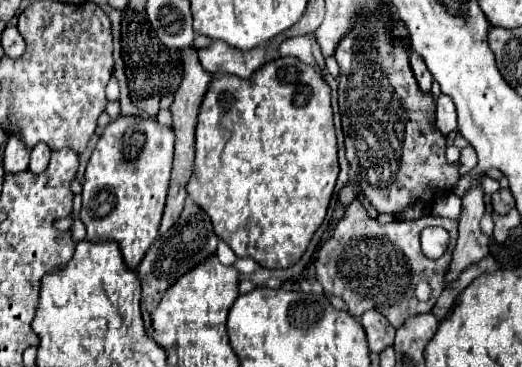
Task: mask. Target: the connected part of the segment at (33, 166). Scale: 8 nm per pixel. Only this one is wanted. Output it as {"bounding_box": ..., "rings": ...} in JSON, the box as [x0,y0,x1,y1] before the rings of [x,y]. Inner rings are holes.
{"bounding_box":[29,143,51,173],"rings":[[[37,143],[37,147],[33,147],[33,151],[31,151],[29,171],[43,173],[47,169],[47,165],[49,165],[49,157],[51,157],[49,147],[45,147],[45,143]]]}

